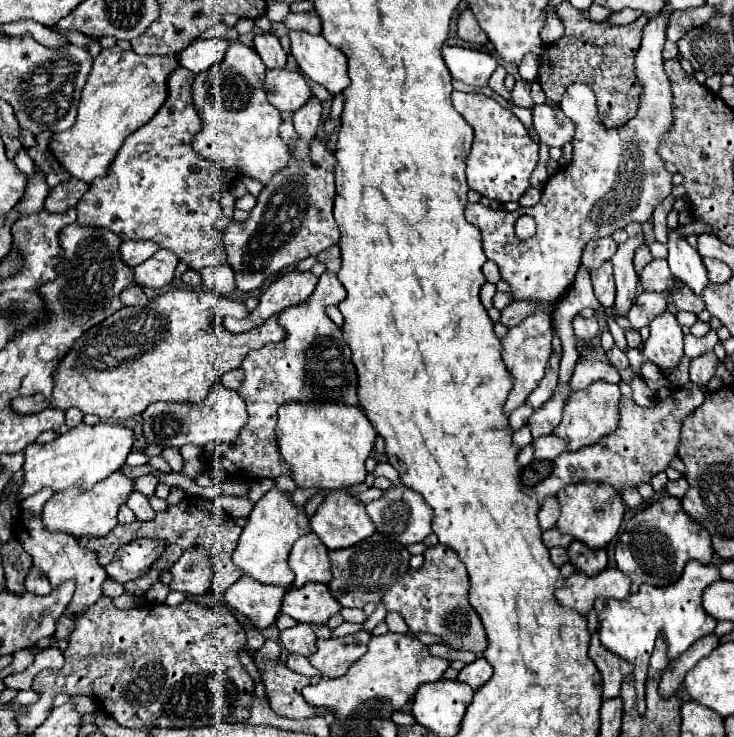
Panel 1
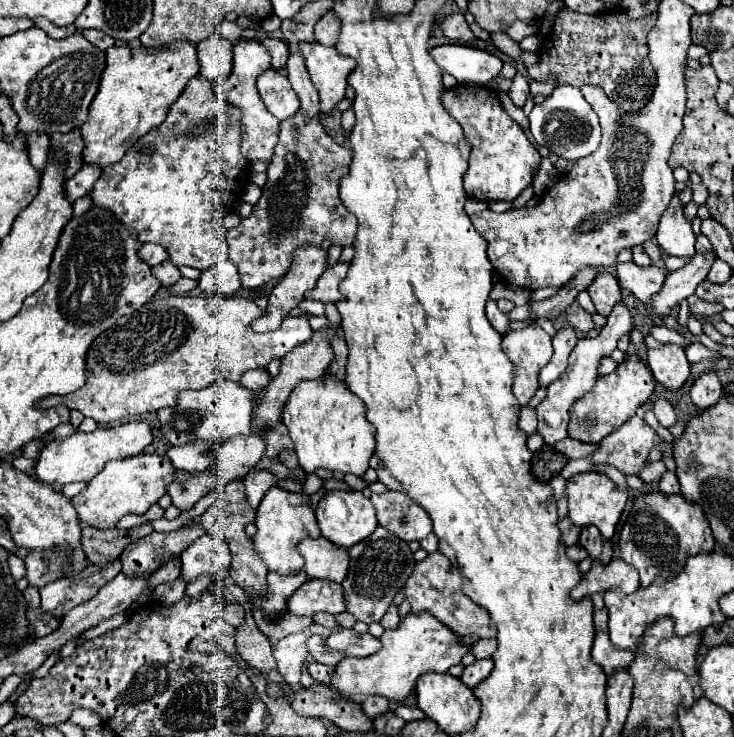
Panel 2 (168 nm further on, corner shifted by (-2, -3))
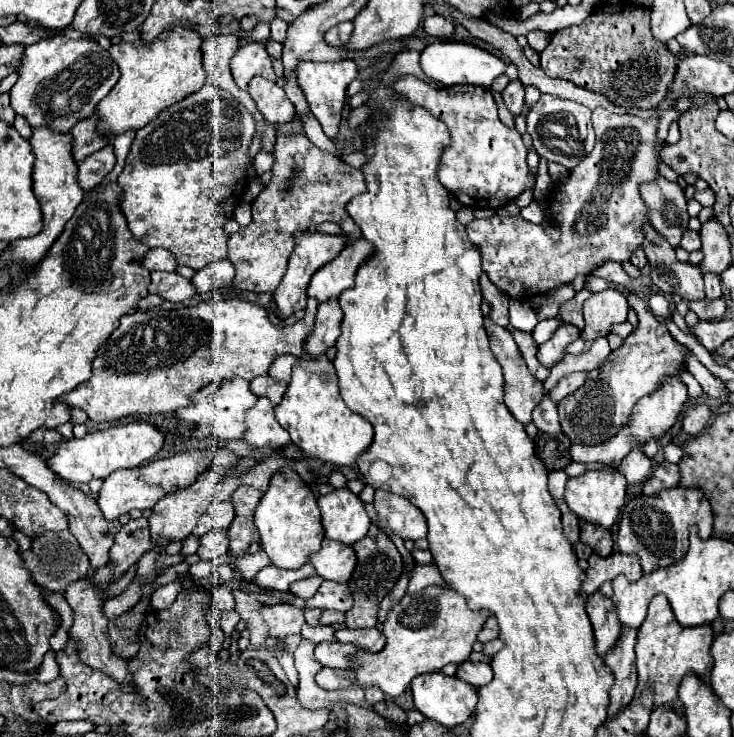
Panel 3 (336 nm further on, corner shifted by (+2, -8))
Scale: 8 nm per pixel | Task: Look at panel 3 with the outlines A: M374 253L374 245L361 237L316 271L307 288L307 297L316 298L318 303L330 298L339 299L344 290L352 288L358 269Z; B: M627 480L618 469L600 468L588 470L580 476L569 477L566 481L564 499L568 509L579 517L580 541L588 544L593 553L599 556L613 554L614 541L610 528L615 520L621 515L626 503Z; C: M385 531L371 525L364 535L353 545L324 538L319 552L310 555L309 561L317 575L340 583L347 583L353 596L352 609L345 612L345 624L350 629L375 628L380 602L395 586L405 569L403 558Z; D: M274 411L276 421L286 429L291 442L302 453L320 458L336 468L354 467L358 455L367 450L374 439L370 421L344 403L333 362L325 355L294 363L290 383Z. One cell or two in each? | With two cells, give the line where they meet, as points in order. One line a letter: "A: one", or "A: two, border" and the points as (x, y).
A: one
B: two, border (580, 520), (582, 518), (593, 524), (609, 528)
C: two, border (353, 545), (356, 565), (351, 573), (351, 578), (346, 582)
D: one

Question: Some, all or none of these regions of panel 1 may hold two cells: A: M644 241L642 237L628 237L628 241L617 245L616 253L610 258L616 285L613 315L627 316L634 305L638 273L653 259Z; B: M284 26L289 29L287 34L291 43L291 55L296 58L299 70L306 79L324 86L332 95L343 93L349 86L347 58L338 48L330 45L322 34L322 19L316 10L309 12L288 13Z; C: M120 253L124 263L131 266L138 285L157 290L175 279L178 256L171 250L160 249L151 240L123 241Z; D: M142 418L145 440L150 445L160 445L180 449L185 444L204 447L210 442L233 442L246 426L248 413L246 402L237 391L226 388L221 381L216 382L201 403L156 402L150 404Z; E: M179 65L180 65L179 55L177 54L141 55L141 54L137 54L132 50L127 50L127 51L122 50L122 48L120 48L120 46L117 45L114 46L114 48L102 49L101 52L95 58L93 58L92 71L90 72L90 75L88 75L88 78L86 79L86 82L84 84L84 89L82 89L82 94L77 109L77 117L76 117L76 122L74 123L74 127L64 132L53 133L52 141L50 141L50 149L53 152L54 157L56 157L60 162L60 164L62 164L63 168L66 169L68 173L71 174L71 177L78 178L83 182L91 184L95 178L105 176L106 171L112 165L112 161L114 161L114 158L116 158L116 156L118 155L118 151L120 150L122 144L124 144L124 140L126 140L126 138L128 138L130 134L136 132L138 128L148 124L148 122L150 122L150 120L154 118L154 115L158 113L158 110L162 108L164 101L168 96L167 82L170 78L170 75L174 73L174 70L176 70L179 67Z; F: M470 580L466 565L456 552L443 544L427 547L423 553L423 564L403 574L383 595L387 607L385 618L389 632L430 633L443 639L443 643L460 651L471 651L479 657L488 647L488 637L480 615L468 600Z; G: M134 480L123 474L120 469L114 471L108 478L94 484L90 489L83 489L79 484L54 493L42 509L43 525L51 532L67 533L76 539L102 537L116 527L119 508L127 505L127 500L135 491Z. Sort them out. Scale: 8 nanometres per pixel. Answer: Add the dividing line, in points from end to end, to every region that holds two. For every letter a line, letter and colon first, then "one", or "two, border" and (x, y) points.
A: two, border (644, 244), (640, 245), (633, 254), (632, 265), (637, 273)
B: two, border (289, 30), (297, 29), (310, 34), (320, 35)
C: two, border (159, 249), (145, 260), (132, 268)
D: one
E: one
F: two, border (387, 612), (394, 611), (399, 613), (409, 631)
G: one

